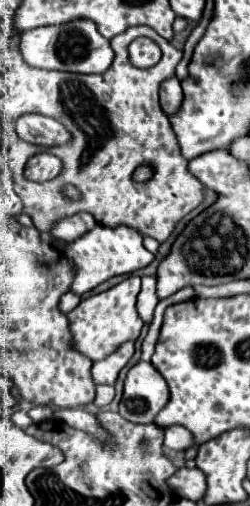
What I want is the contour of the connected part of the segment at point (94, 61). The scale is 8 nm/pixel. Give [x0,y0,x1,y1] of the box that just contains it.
[20,21,112,73]

